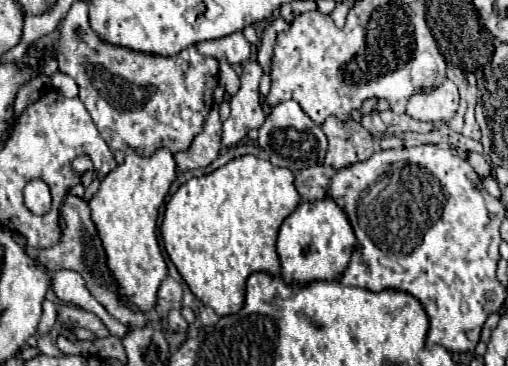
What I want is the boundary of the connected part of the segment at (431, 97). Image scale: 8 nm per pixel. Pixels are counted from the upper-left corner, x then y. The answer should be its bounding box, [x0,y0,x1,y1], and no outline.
[406,80,458,124]

